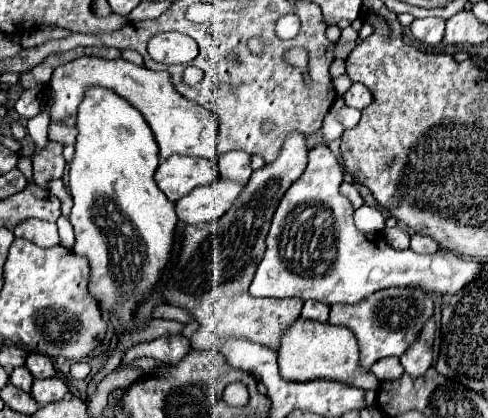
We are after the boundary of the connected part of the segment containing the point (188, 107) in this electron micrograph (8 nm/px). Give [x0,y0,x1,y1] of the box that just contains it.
[48,58,218,162]

